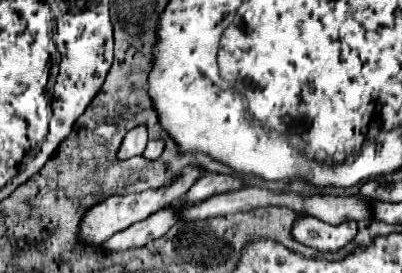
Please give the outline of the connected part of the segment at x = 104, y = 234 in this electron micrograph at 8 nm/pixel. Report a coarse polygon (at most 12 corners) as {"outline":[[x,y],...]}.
{"outline":[[183,169],[161,189],[111,195],[79,223],[81,245],[99,245],[185,197],[201,171]]}

